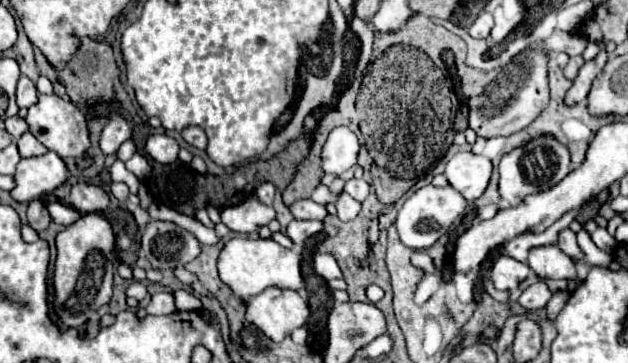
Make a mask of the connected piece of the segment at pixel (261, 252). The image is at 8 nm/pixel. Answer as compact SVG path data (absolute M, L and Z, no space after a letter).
M233 238L229 240L219 254L219 276L221 280L239 296L255 296L263 292L267 286L301 290L304 278L301 276L301 256L293 250L283 248L273 240L263 238Z

